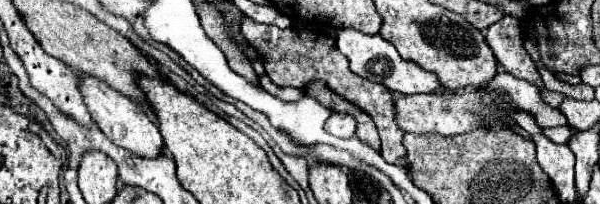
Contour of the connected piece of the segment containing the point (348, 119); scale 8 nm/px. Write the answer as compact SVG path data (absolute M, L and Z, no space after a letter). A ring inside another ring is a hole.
M334 113L326 121L326 131L334 137L352 137L356 131L356 119L346 113Z

